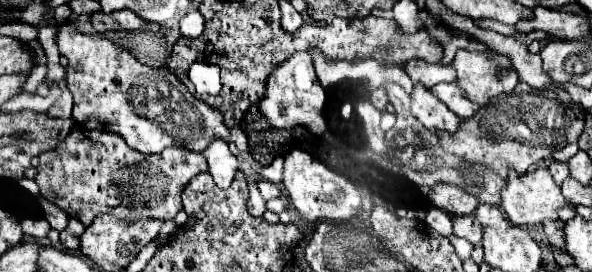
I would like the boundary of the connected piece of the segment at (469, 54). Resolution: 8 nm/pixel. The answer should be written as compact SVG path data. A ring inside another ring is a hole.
M458 49L454 61L450 63L456 71L456 85L478 105L486 105L498 93L510 93L520 81L516 71L504 69L504 79L498 81L498 65L482 53Z

